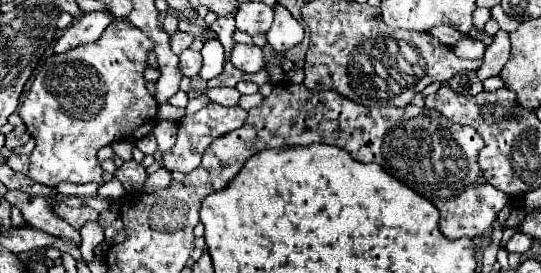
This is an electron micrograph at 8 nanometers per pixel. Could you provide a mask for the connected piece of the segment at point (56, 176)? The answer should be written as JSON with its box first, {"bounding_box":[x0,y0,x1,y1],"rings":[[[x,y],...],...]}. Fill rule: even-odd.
{"bounding_box":[20,20,158,188],"rings":[[[114,20],[106,26],[102,36],[92,44],[76,46],[62,54],[52,54],[42,64],[42,70],[34,76],[28,94],[20,106],[20,118],[26,130],[36,140],[36,148],[30,154],[28,176],[48,188],[56,188],[60,182],[88,184],[102,180],[100,162],[96,158],[98,150],[116,140],[138,140],[152,132],[156,124],[158,104],[154,96],[146,90],[144,70],[150,68],[148,54],[154,50],[154,42],[138,28],[130,26],[126,20]]]}

